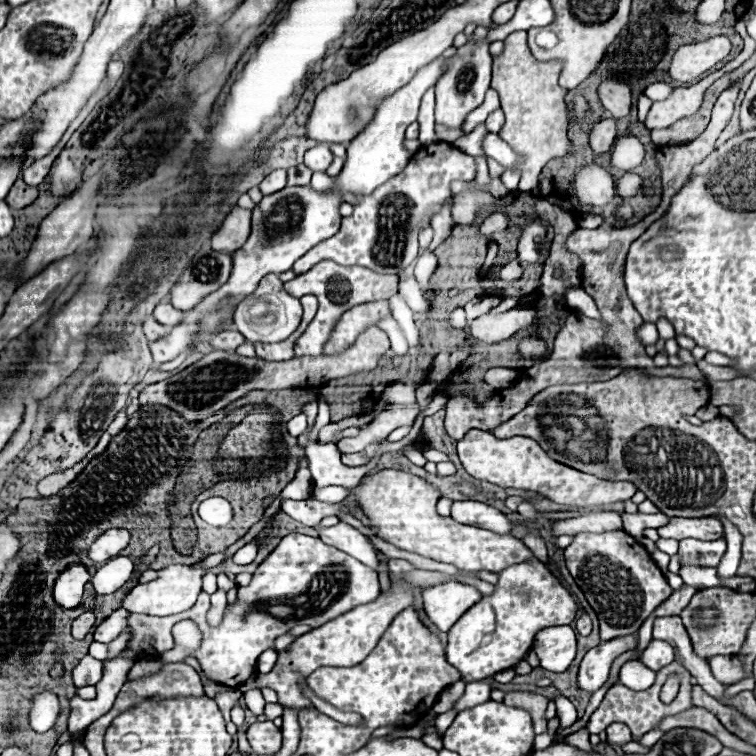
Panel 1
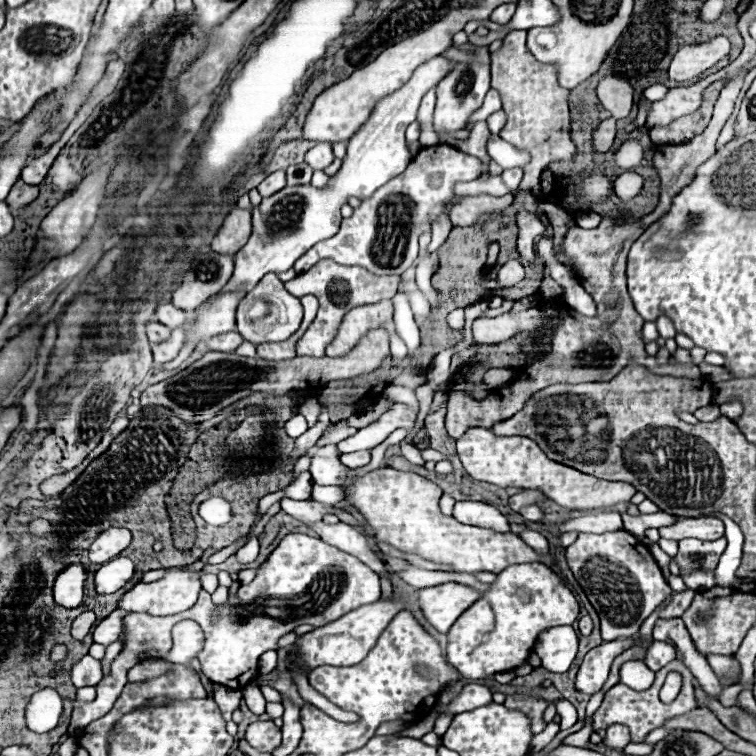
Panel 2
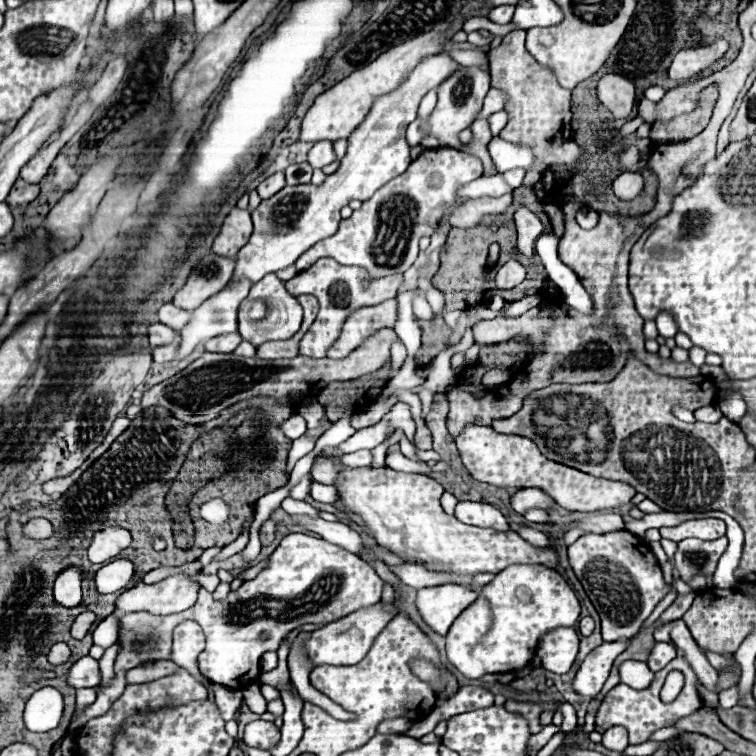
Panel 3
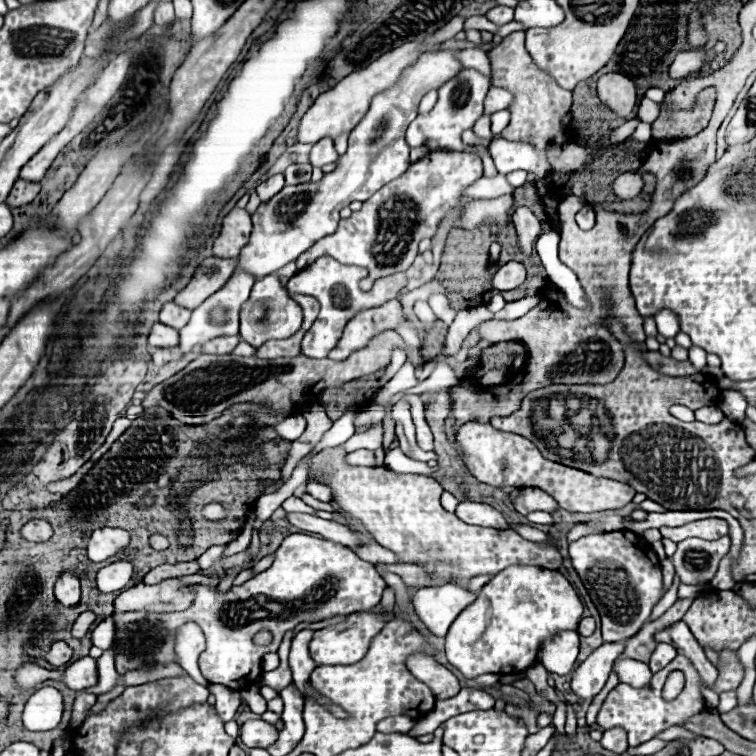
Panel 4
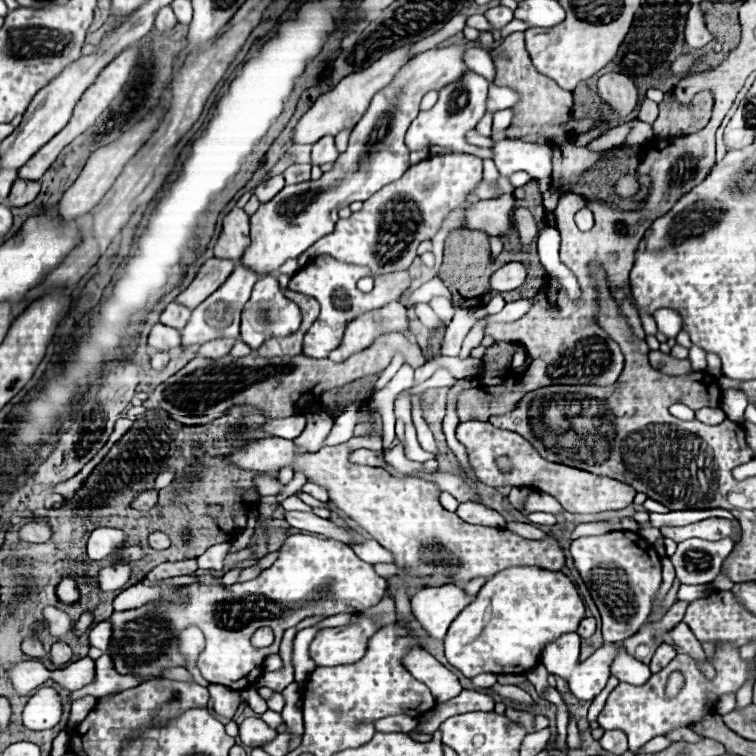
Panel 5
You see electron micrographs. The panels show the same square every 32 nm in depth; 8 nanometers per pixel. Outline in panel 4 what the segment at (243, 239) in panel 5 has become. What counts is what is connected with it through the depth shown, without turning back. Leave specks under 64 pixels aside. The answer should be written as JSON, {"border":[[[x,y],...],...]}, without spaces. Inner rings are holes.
{"border":[[[234,208],[222,222],[222,232],[214,242],[214,256],[238,258],[242,248],[248,244],[250,230],[252,230],[250,214],[242,208]]]}

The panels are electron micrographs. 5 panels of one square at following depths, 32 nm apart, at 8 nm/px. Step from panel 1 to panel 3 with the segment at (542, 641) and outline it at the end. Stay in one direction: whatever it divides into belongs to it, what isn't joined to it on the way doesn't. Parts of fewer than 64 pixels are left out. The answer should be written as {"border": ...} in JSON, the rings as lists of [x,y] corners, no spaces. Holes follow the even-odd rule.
{"border":[[[560,628],[560,630],[550,632],[550,636],[546,634],[542,638],[542,644],[538,644],[536,654],[540,656],[542,666],[548,672],[554,672],[554,674],[570,672],[578,654],[578,632],[574,628],[568,628],[568,630]],[[554,636],[556,638],[560,636],[560,642],[556,642],[556,648],[552,648]]]}

